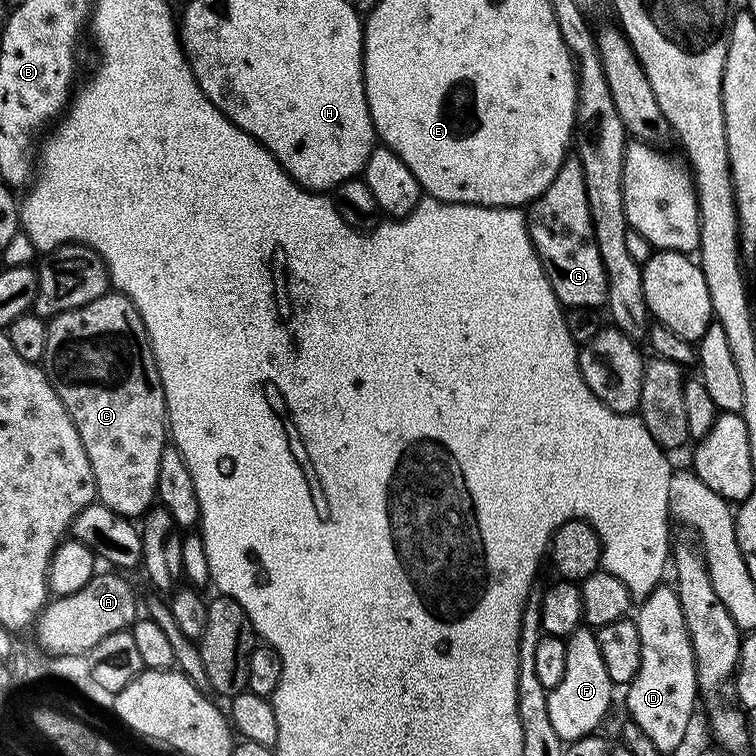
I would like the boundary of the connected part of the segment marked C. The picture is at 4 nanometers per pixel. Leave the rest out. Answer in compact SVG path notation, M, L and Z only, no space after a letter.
M112 290L107 296L86 306L51 317L42 367L58 398L62 398L62 406L66 406L74 422L78 438L82 438L82 446L86 446L86 458L90 458L90 470L96 487L96 500L114 510L114 514L127 518L143 517L157 499L158 461L169 443L170 433L164 387L146 326L138 310L125 296Z

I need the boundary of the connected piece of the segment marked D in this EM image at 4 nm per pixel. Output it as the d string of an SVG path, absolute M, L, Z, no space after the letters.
M661 586L643 600L635 613L634 619L638 626L638 638L642 638L642 662L638 666L638 674L626 685L628 692L627 715L638 726L642 726L646 738L654 742L654 746L662 754L672 752L684 740L688 727L692 724L692 711L698 701L698 689L696 686L696 663L694 662L694 650L690 642L690 634L686 630L686 618L682 614L682 602L678 598L675 587Z

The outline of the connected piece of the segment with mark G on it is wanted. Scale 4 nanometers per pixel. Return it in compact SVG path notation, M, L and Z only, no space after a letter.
M565 159L558 174L554 174L554 182L550 182L539 198L532 201L526 219L528 237L561 305L565 309L599 309L608 298L607 276L599 256L598 242L595 241L583 167L578 159Z

